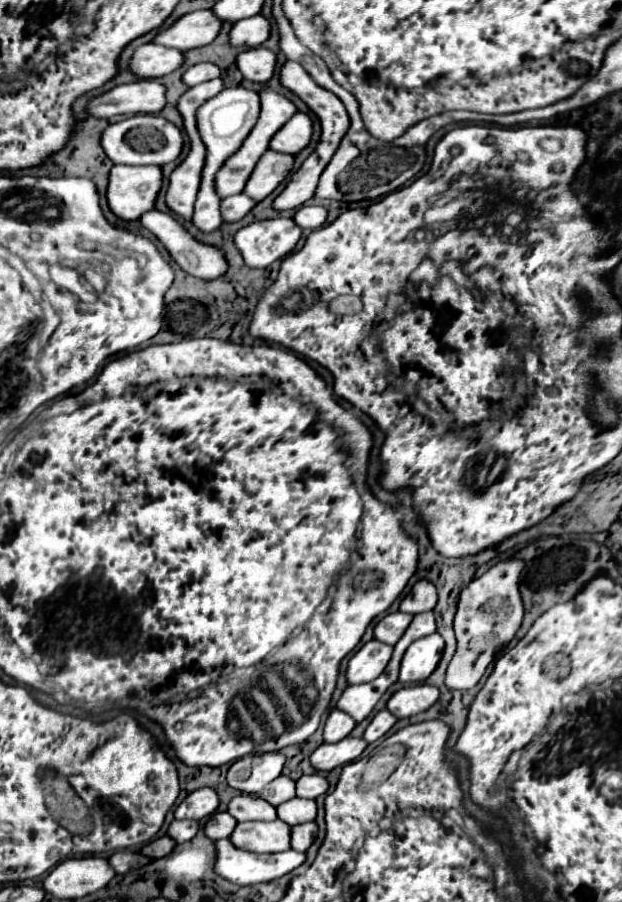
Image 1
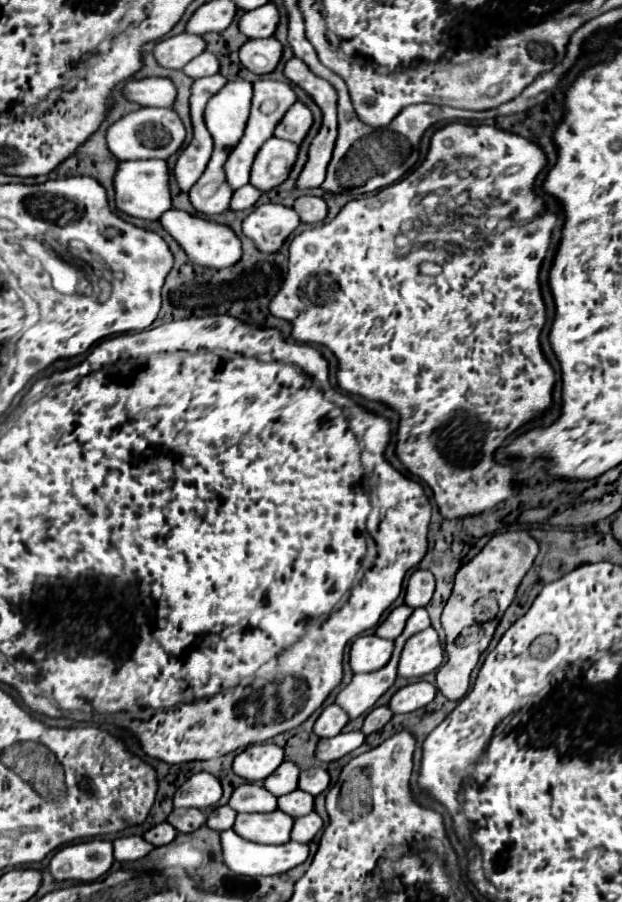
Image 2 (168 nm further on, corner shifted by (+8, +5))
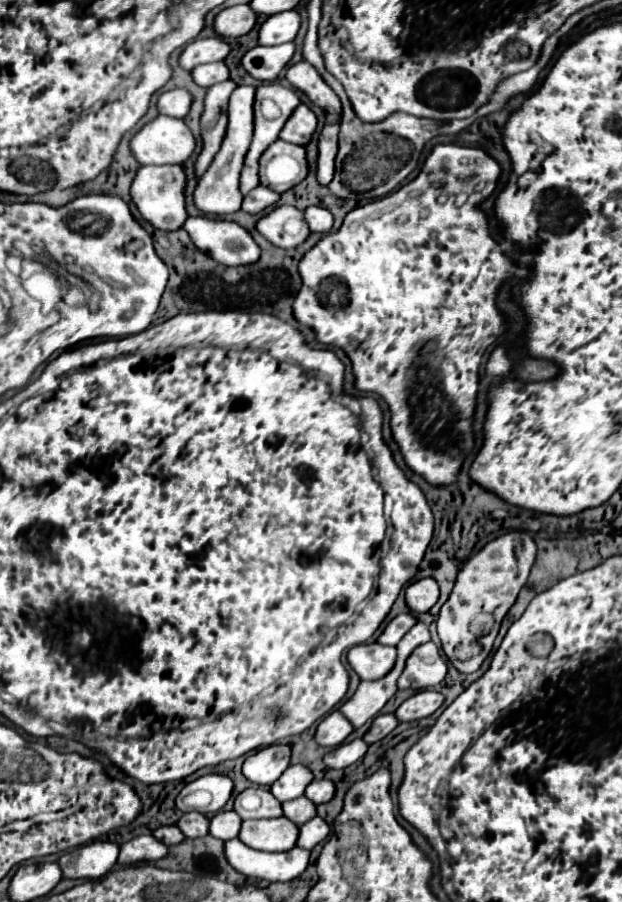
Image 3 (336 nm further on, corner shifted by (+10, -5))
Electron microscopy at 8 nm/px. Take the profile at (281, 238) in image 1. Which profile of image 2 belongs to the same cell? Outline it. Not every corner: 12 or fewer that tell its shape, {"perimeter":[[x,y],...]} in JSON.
{"perimeter":[[262,204],[242,222],[260,252],[278,252],[300,224],[294,208]]}

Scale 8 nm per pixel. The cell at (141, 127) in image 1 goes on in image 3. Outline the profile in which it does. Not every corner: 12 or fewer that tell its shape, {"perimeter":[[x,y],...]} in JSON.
{"perimeter":[[158,116],[130,142],[146,164],[184,164],[196,138],[180,118]]}

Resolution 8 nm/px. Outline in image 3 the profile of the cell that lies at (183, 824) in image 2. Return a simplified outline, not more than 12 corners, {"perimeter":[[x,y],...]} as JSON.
{"perimeter":[[186,812],[176,826],[186,838],[208,834],[204,814]]}

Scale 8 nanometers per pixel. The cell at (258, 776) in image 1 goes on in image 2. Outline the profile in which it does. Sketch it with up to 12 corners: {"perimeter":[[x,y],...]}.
{"perimeter":[[276,744],[242,750],[232,772],[246,782],[266,780],[284,760]]}

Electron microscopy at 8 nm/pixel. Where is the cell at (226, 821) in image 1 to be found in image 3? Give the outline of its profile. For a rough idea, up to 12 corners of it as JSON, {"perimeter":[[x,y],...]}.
{"perimeter":[[218,812],[210,820],[210,834],[220,840],[236,838],[240,816]]}

